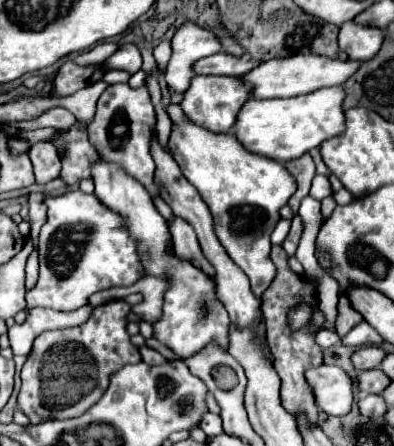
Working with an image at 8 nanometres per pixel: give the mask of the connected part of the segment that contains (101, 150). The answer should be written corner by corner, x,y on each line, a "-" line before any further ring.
116,83
108,85
106,91
100,95
96,115
88,125
88,139
96,147
102,161
122,167
130,177
140,181
152,197
160,197
158,185
154,183
156,163
152,159
150,149
154,127
156,127
156,111
150,101
148,87
142,85
132,89
128,83

